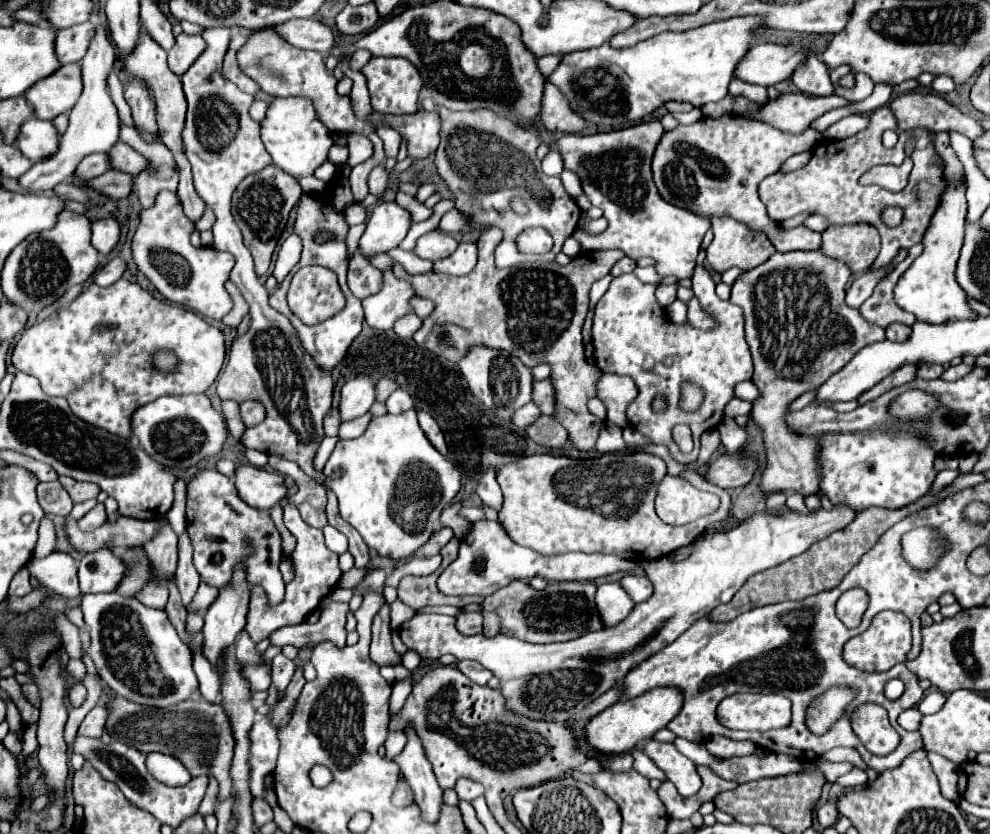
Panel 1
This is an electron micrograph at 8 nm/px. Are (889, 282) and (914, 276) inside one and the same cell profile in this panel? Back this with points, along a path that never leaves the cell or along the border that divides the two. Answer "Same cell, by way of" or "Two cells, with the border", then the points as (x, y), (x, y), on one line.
Two cells, with the border (918, 320), (912, 313), (901, 309), (896, 304), (894, 288), (901, 275), (923, 252), (922, 242)

